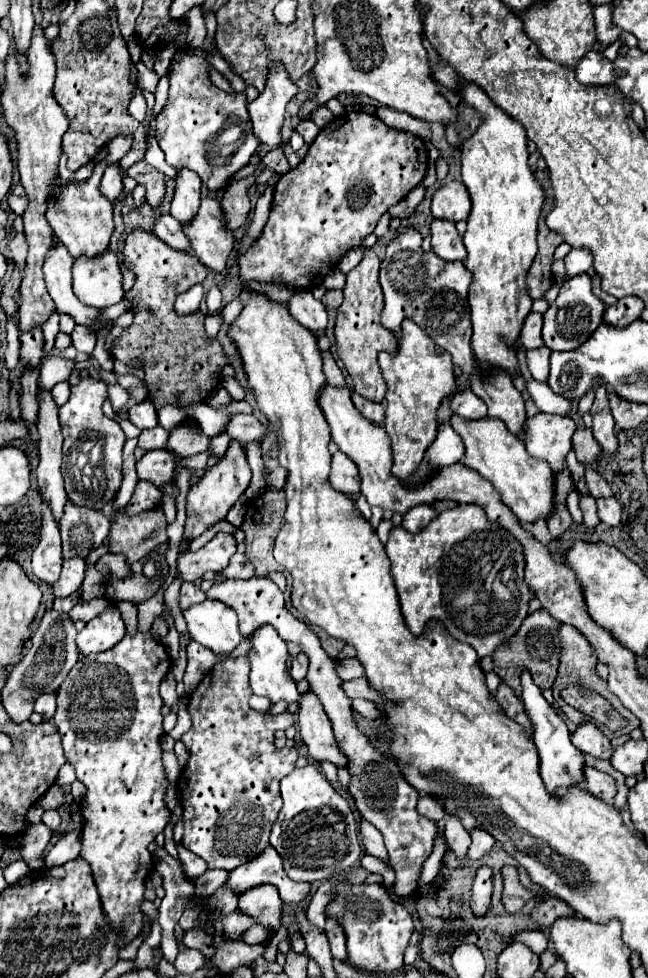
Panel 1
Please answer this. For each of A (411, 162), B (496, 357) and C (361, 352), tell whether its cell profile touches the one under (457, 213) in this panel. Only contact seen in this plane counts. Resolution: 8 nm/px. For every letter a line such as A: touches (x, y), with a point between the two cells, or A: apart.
A: apart
B: touches (469, 197)
C: apart

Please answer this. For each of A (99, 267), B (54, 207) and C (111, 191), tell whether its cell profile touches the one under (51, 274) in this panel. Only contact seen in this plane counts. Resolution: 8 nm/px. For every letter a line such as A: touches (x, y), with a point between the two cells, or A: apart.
A: touches (75, 293)
B: touches (65, 246)
C: apart

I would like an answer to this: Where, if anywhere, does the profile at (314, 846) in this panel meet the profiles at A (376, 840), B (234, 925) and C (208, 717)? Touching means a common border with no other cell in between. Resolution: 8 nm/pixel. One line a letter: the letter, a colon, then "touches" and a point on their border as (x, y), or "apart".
A: touches (360, 841)
B: apart
C: touches (281, 805)

